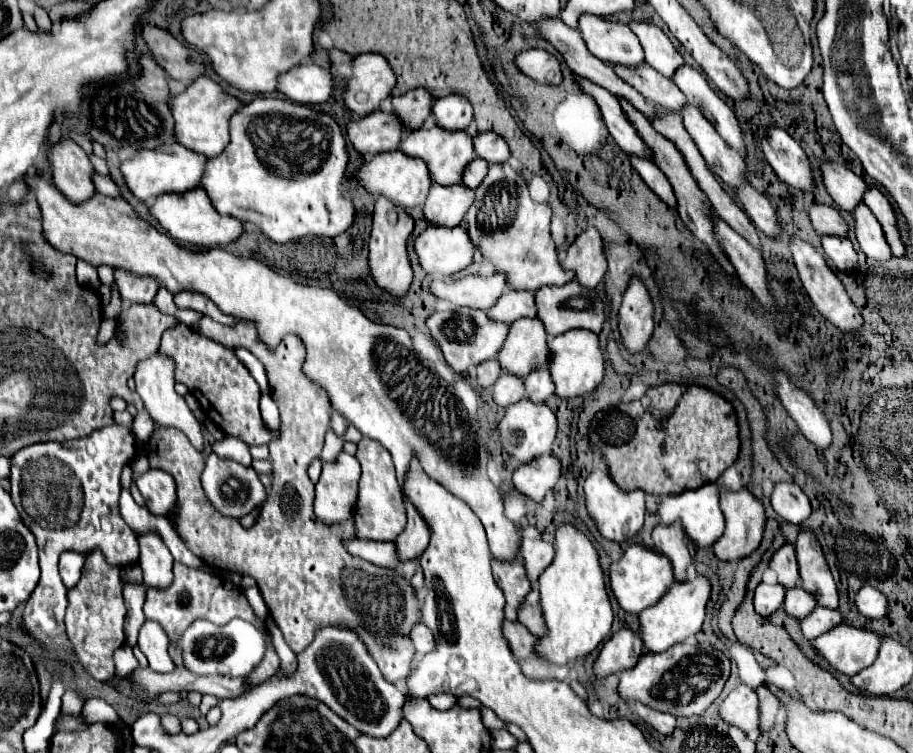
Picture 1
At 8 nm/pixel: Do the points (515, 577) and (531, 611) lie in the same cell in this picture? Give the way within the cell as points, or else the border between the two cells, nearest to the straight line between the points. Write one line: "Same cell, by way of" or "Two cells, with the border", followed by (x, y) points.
Two cells, with the border (518, 622), (520, 602), (523, 602), (524, 598), (527, 597), (527, 595), (531, 592), (532, 582)

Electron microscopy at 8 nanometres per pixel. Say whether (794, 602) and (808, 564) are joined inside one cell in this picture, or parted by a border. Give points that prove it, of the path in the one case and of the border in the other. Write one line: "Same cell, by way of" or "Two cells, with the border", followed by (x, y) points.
Two cells, with the border (800, 584), (803, 586), (803, 589), (806, 589), (810, 594), (812, 594), (812, 596), (816, 597), (817, 603)

